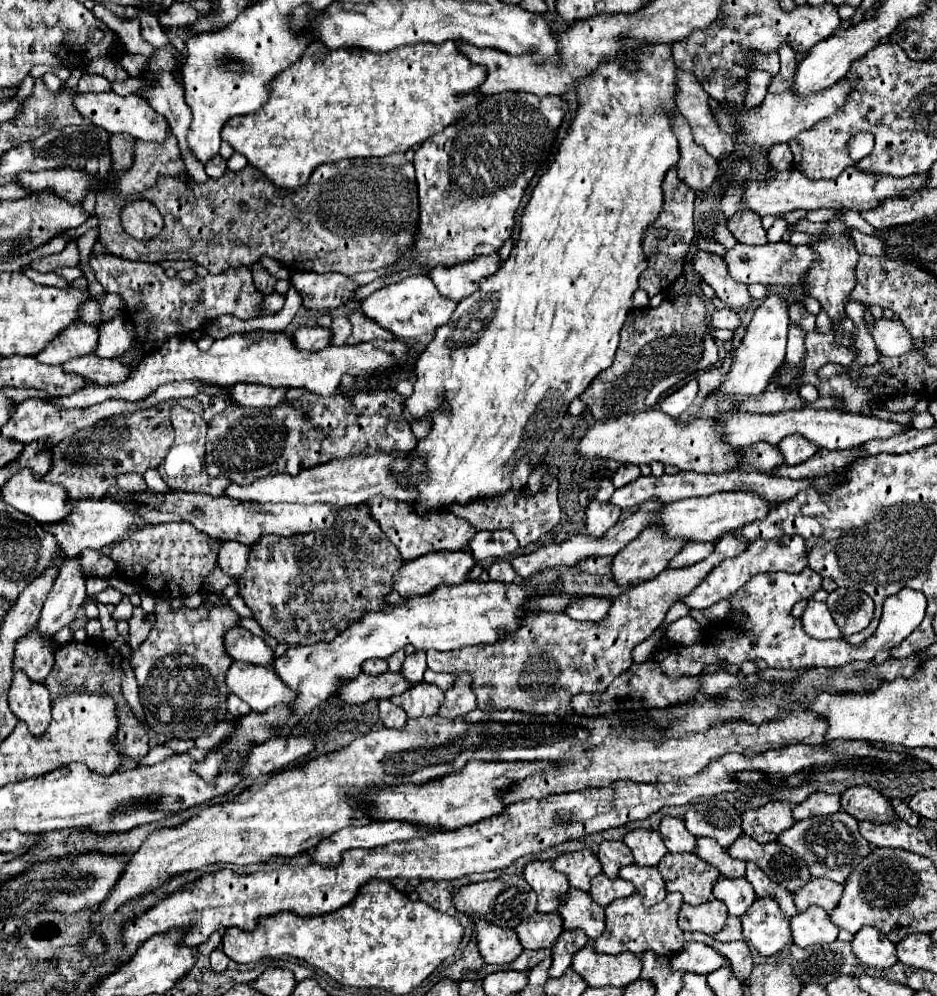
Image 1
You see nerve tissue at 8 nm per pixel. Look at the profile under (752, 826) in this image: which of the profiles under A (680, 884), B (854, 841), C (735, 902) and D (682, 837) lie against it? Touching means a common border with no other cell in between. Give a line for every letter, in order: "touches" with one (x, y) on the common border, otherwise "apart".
A: apart
B: touches (785, 830)
C: apart
D: apart

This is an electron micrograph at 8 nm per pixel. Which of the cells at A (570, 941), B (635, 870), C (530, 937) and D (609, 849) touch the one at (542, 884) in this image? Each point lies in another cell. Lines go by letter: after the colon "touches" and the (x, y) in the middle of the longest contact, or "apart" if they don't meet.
A: apart
B: apart
C: touches (546, 912)
D: apart

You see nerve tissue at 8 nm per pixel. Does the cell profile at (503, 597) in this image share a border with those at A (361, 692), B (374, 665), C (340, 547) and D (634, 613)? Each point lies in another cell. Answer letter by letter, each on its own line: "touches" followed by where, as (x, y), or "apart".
A: touches (347, 681)
B: touches (369, 659)
C: touches (341, 631)
D: touches (480, 642)

